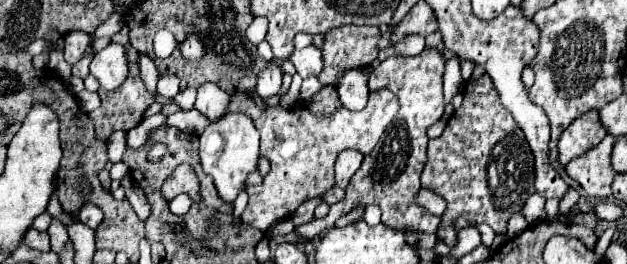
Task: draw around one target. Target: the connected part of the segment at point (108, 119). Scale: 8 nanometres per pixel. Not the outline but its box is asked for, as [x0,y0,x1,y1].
[88,46,154,140]

